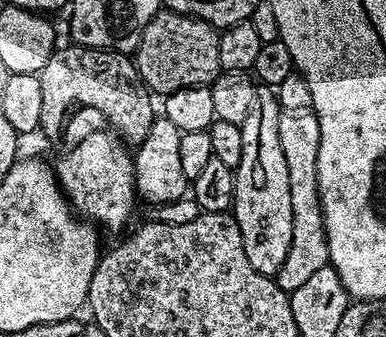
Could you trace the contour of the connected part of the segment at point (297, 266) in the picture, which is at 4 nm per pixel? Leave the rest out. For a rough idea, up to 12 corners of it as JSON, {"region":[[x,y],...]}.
{"region":[[282,110],[291,248],[275,281],[300,288],[329,265],[319,190],[319,120]]}

